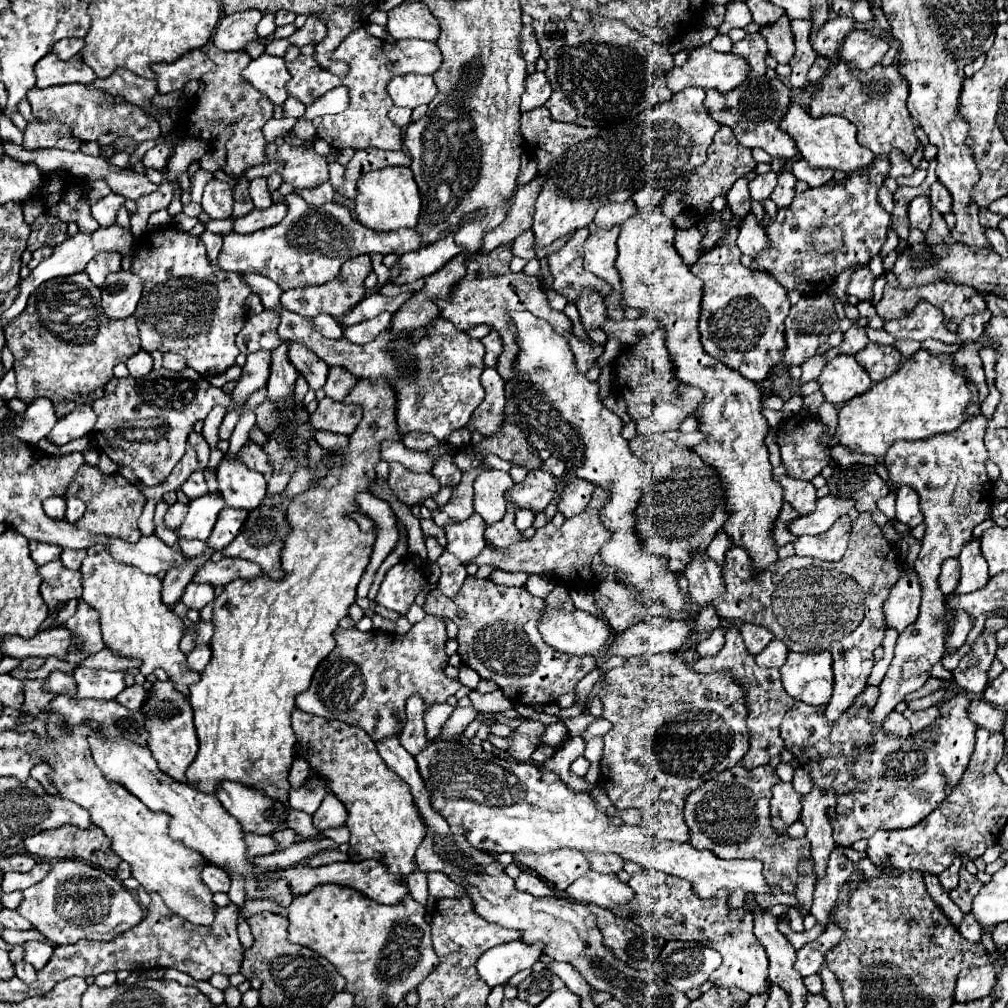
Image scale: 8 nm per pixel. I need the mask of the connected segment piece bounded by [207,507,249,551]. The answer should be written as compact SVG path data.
M233 507L221 509L217 523L215 523L215 527L213 527L213 531L207 539L207 545L211 549L217 549L217 551L225 549L237 537L237 533L239 533L243 521L247 519L247 515L249 513L245 509L233 509Z

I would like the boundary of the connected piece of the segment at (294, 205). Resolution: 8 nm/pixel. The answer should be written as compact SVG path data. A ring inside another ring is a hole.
M287 195L285 199L289 213L287 217L275 225L261 229L259 233L239 235L229 233L223 237L223 249L219 253L219 267L225 271L237 273L261 273L275 281L283 291L307 285L325 285L333 281L341 265L363 253L395 253L403 255L407 251L415 251L421 247L421 235L417 229L395 229L395 231L373 231L363 227L351 213L337 205L325 203L319 207L307 205L297 195Z

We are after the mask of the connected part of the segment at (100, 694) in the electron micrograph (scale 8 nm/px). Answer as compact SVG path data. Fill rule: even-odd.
M79 667L73 673L77 683L77 697L95 697L95 699L115 699L123 689L125 673L123 671L107 671L107 669L89 669Z

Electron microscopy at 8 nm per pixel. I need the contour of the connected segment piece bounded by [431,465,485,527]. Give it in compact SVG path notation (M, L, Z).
M479 467L479 469L471 469L467 473L463 473L463 479L461 483L453 489L453 495L451 495L451 501L443 507L437 507L433 509L433 521L441 527L449 525L449 523L455 523L455 521L463 521L465 517L471 517L475 513L473 509L473 481L475 477L485 469Z

